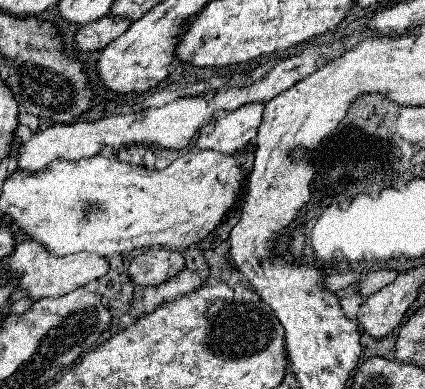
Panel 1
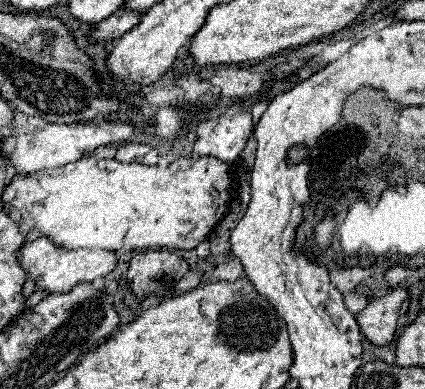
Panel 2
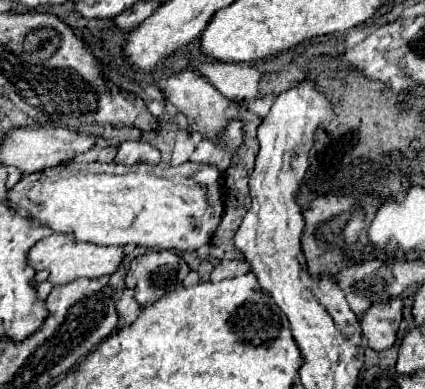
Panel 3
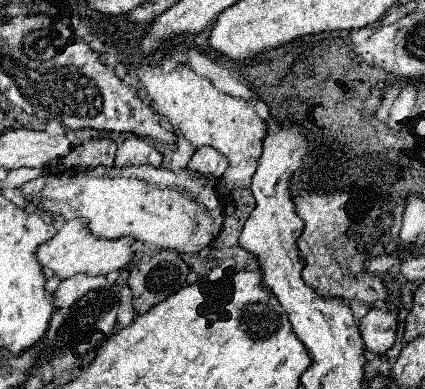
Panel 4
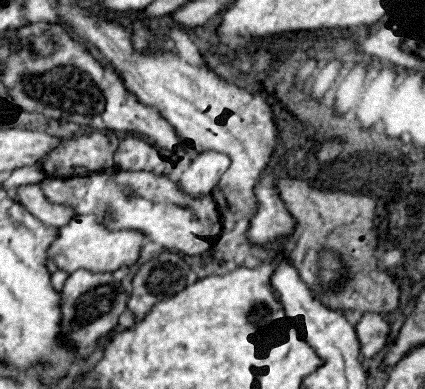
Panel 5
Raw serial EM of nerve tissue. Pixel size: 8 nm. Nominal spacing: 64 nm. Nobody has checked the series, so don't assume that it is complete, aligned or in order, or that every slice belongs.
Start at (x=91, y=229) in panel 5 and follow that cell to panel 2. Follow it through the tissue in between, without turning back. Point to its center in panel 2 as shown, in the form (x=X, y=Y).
(x=55, y=270)

